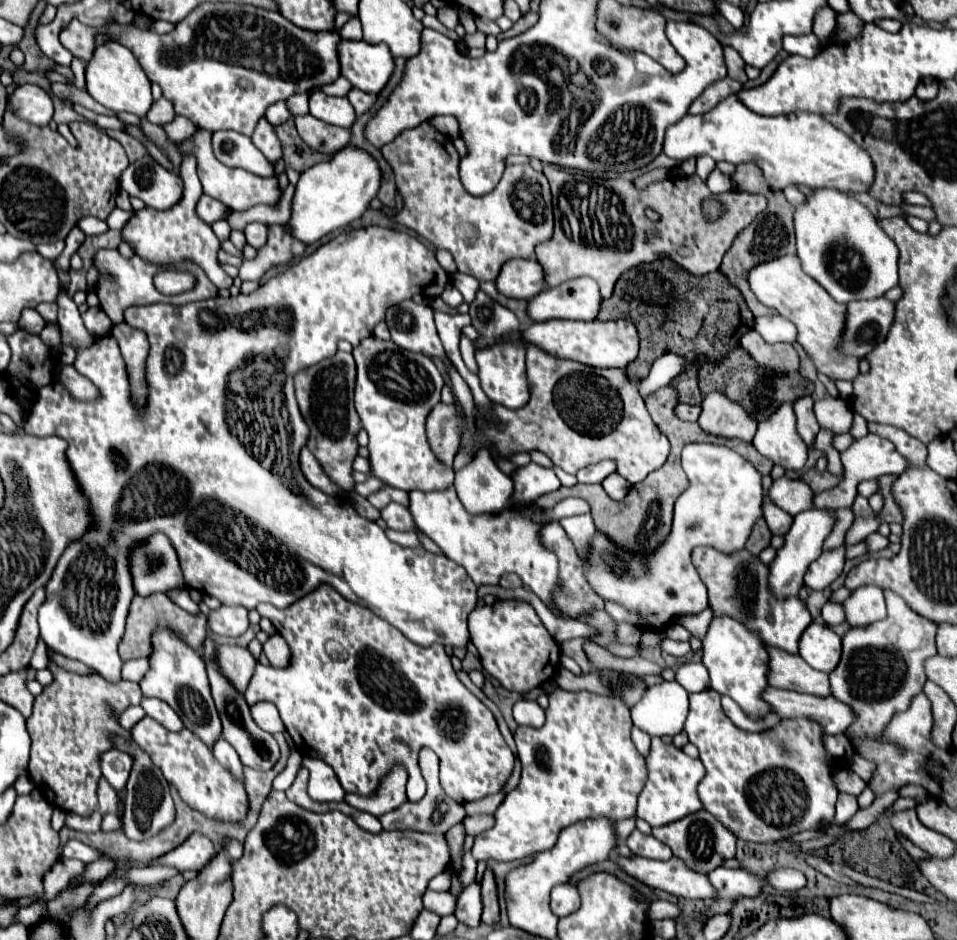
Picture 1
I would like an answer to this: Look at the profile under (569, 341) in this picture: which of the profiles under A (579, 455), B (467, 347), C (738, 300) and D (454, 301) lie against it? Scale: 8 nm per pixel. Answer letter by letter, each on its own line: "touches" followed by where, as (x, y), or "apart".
A: touches (573, 359)
B: apart
C: touches (636, 330)
D: apart

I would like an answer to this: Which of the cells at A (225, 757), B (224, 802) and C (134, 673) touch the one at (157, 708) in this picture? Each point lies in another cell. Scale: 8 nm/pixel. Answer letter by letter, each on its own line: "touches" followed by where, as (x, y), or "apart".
A: apart
B: touches (162, 725)
C: apart

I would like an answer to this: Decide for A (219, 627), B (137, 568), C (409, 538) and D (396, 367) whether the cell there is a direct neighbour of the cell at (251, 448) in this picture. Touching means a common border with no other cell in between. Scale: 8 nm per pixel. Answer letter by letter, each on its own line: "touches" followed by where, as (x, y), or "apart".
A: touches (236, 606)
B: touches (173, 547)
C: touches (399, 543)
D: touches (363, 339)

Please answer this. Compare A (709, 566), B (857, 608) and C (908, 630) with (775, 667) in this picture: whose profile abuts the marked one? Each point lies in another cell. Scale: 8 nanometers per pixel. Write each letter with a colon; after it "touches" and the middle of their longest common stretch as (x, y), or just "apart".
A: touches (780, 648)
B: apart
C: touches (829, 684)

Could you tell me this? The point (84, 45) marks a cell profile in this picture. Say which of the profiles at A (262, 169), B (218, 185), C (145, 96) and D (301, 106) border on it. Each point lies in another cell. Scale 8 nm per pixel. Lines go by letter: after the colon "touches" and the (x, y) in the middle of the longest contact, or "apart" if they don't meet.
A: touches (232, 130)
B: touches (205, 129)
C: touches (134, 56)
D: touches (297, 93)

